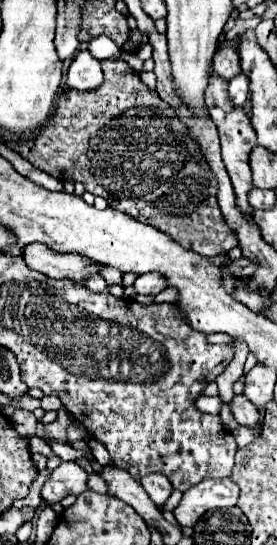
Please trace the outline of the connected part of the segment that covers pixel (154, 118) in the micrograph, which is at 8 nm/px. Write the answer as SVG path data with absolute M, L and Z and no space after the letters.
M121 58L102 60L101 67L104 74L102 86L88 92L64 92L54 116L44 124L44 128L34 134L30 142L22 142L18 146L20 156L54 178L82 182L88 192L106 198L110 208L158 228L188 250L208 258L230 252L238 242L232 230L224 226L224 218L216 202L216 180L200 154L200 146L188 136L174 110L166 106L166 102L162 102L160 96L152 92Z

